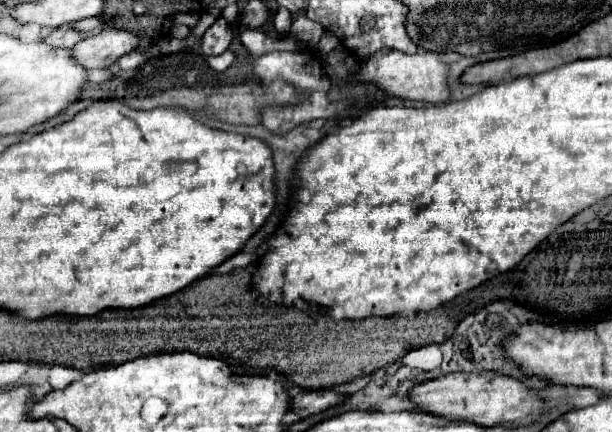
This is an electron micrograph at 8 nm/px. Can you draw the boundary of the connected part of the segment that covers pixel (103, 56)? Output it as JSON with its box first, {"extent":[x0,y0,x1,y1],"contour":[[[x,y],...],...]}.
{"extent":[70,30,140,68],"contour":[[[102,30],[100,34],[78,42],[78,46],[70,50],[70,54],[74,54],[74,60],[80,62],[80,66],[106,68],[120,56],[134,50],[138,46],[138,40],[140,38],[132,32]]]}

